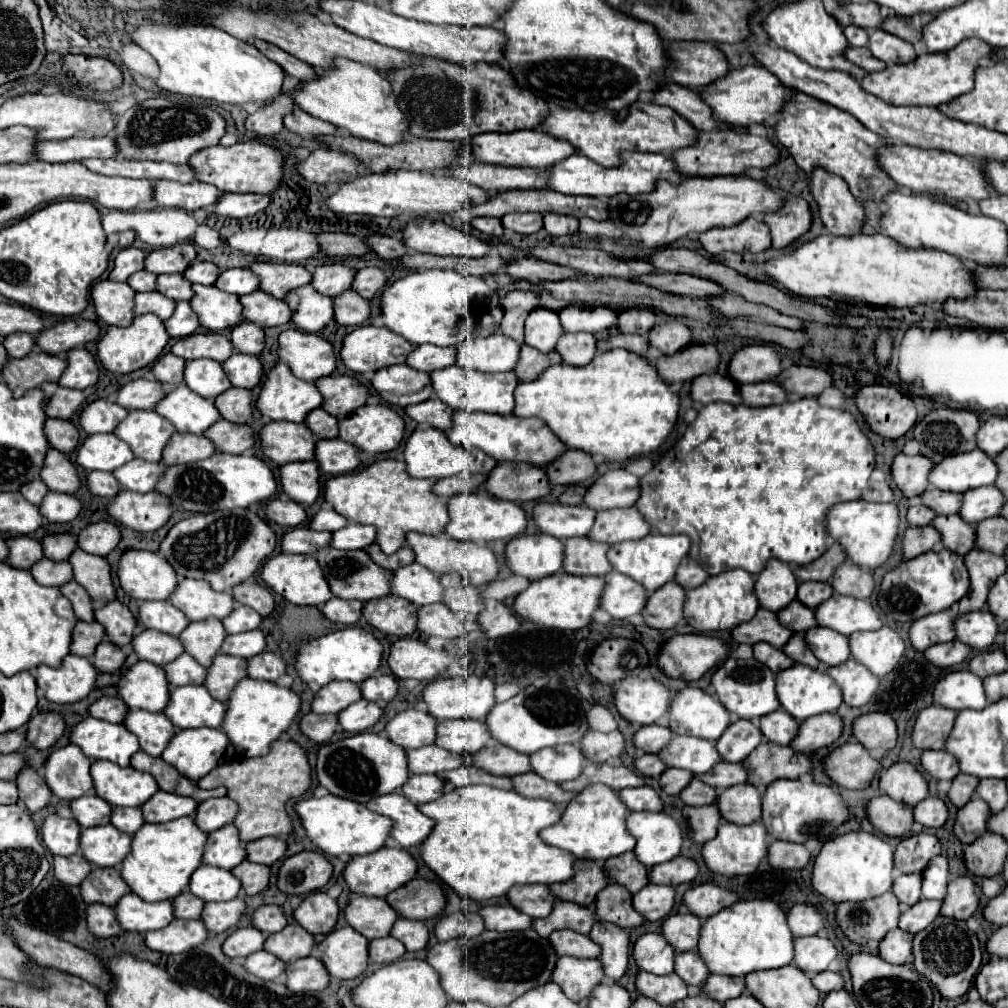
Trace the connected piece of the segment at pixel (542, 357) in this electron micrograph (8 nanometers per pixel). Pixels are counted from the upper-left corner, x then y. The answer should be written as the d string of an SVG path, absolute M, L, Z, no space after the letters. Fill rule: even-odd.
M522 344L522 362L518 362L518 370L514 370L522 382L532 382L536 380L546 368L560 364L562 358L558 352L550 352L550 354L542 354L538 350L534 350L528 344Z

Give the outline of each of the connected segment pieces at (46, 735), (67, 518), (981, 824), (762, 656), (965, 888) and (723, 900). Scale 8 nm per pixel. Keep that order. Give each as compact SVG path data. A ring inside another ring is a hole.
M40 712L30 718L26 740L32 746L36 746L38 750L46 750L46 748L54 746L62 738L64 732L66 732L66 722L64 722L62 714Z
M50 492L46 494L40 510L48 522L72 522L80 514L82 502L70 494Z
M974 796L972 802L968 802L964 808L958 810L954 834L964 846L968 846L988 830L990 816L992 816L990 806L982 798Z
M758 642L754 644L754 658L766 666L770 666L770 670L774 672L782 672L786 668L790 668L794 664L794 660L790 656L784 654L784 650L770 646L768 642Z
M956 876L948 884L948 894L942 904L942 914L956 920L968 920L980 906L970 876Z
M710 882L698 884L684 894L684 904L690 908L692 914L696 914L702 920L718 914L722 908L734 904L736 900L740 900L736 892L728 888L720 888Z

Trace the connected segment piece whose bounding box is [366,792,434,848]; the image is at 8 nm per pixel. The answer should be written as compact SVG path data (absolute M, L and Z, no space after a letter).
M402 792L386 794L382 798L374 798L366 804L370 810L384 814L394 820L392 838L402 848L420 846L424 838L430 836L434 830L434 820L424 816L414 802L410 802Z

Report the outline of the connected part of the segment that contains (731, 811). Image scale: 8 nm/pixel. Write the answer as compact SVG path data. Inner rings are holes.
M752 784L726 788L716 802L724 820L732 824L754 824L762 818L762 794Z

